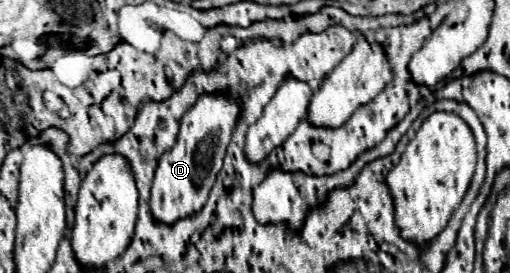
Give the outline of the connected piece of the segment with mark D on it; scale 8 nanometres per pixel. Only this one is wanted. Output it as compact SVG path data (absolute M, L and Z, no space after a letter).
M230 91L202 93L196 103L184 113L180 121L180 133L170 151L158 159L156 175L150 191L152 215L164 223L174 223L180 217L192 215L202 209L208 193L222 169L226 149L232 141L232 133L242 117L242 97Z

